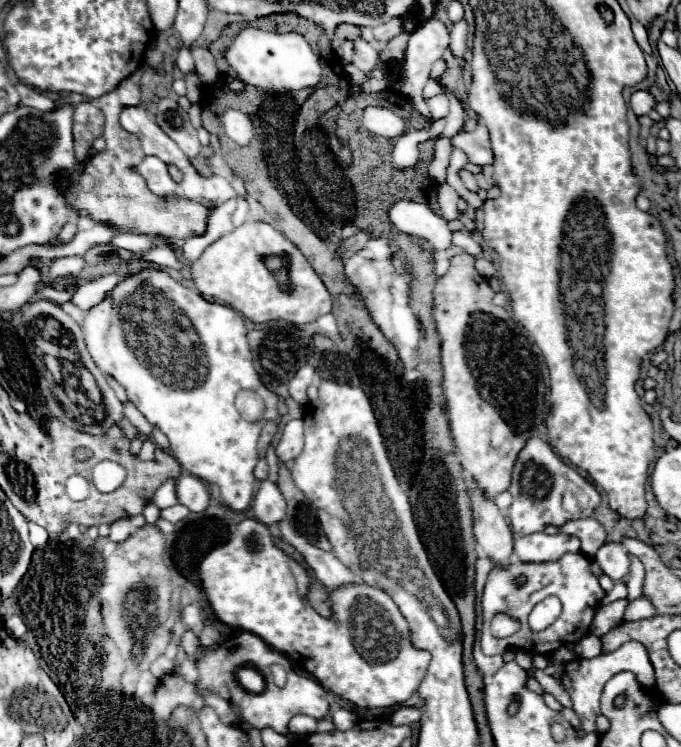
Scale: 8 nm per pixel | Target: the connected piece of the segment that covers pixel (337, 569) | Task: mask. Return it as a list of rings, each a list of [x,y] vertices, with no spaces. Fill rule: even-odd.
[[[282,521],[280,523],[280,531],[282,531],[282,537],[286,543],[290,543],[306,561],[308,569],[316,575],[318,581],[322,581],[326,587],[330,589],[336,589],[340,585],[346,585],[346,583],[354,583],[356,577],[354,573],[344,567],[332,553],[328,551],[322,551],[320,547],[314,547],[310,545],[294,527],[290,527],[288,521]]]

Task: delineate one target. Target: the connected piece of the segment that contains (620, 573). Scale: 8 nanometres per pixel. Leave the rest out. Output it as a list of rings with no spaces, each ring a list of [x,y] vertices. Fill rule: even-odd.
[[[604,543],[594,555],[594,561],[612,581],[620,581],[628,573],[628,567],[630,567],[630,559],[622,543]]]

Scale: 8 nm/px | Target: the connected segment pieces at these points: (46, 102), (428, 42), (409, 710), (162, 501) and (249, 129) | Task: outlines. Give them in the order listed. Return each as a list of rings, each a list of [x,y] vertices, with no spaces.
[[[18,83],[18,85],[16,85],[16,91],[18,91],[18,95],[20,95],[22,105],[34,107],[34,109],[38,109],[38,111],[56,111],[56,107],[58,107],[50,97],[46,97],[44,93],[40,93],[40,91],[36,91],[36,89],[24,85],[24,83]]]
[[[438,17],[428,19],[420,31],[416,31],[406,47],[404,57],[404,87],[402,93],[414,105],[414,109],[430,119],[426,101],[422,99],[422,87],[430,77],[430,67],[434,61],[442,59],[450,43],[450,25],[442,23]]]
[[[402,707],[398,711],[392,713],[390,721],[394,725],[406,725],[406,723],[416,723],[420,721],[420,715],[422,715],[422,709],[416,709],[416,707]]]
[[[166,479],[154,493],[152,497],[152,503],[160,509],[164,507],[172,507],[178,503],[178,497],[176,497],[176,479]]]
[[[228,109],[222,115],[222,127],[224,127],[224,133],[238,145],[248,145],[252,141],[252,137],[256,135],[250,115],[246,115],[242,111],[234,111],[234,109]]]

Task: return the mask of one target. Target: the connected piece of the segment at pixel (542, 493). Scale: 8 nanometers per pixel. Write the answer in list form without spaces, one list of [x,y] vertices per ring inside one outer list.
[[[532,437],[518,455],[512,473],[510,493],[514,497],[508,517],[512,521],[512,531],[516,537],[542,531],[546,525],[564,525],[570,519],[584,519],[600,503],[600,493],[596,487],[586,481],[574,467],[566,465],[546,441]]]

